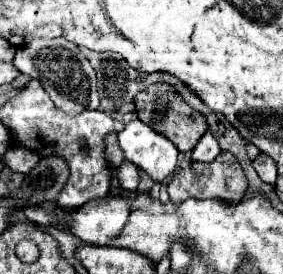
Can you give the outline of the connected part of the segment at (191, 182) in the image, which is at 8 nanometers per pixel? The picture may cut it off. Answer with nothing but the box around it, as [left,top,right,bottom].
[168,151,248,203]

